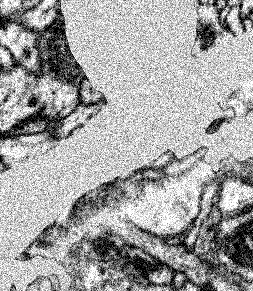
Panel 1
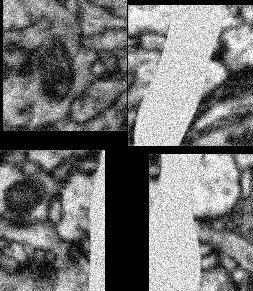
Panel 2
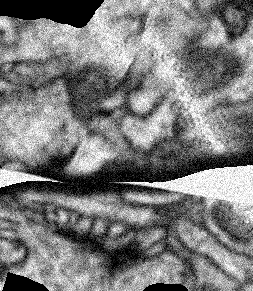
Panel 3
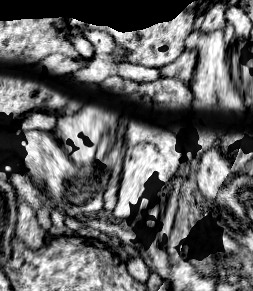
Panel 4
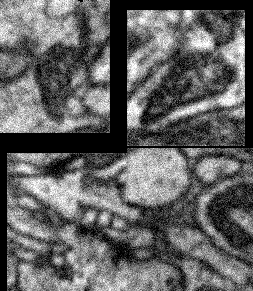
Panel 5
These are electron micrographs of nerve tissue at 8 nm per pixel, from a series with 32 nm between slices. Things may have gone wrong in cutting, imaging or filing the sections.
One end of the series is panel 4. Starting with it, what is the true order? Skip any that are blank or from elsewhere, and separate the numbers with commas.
4, 1, 2, 3, 5

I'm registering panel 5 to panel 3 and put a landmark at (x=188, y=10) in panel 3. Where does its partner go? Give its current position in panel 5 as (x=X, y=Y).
(x=174, y=22)

